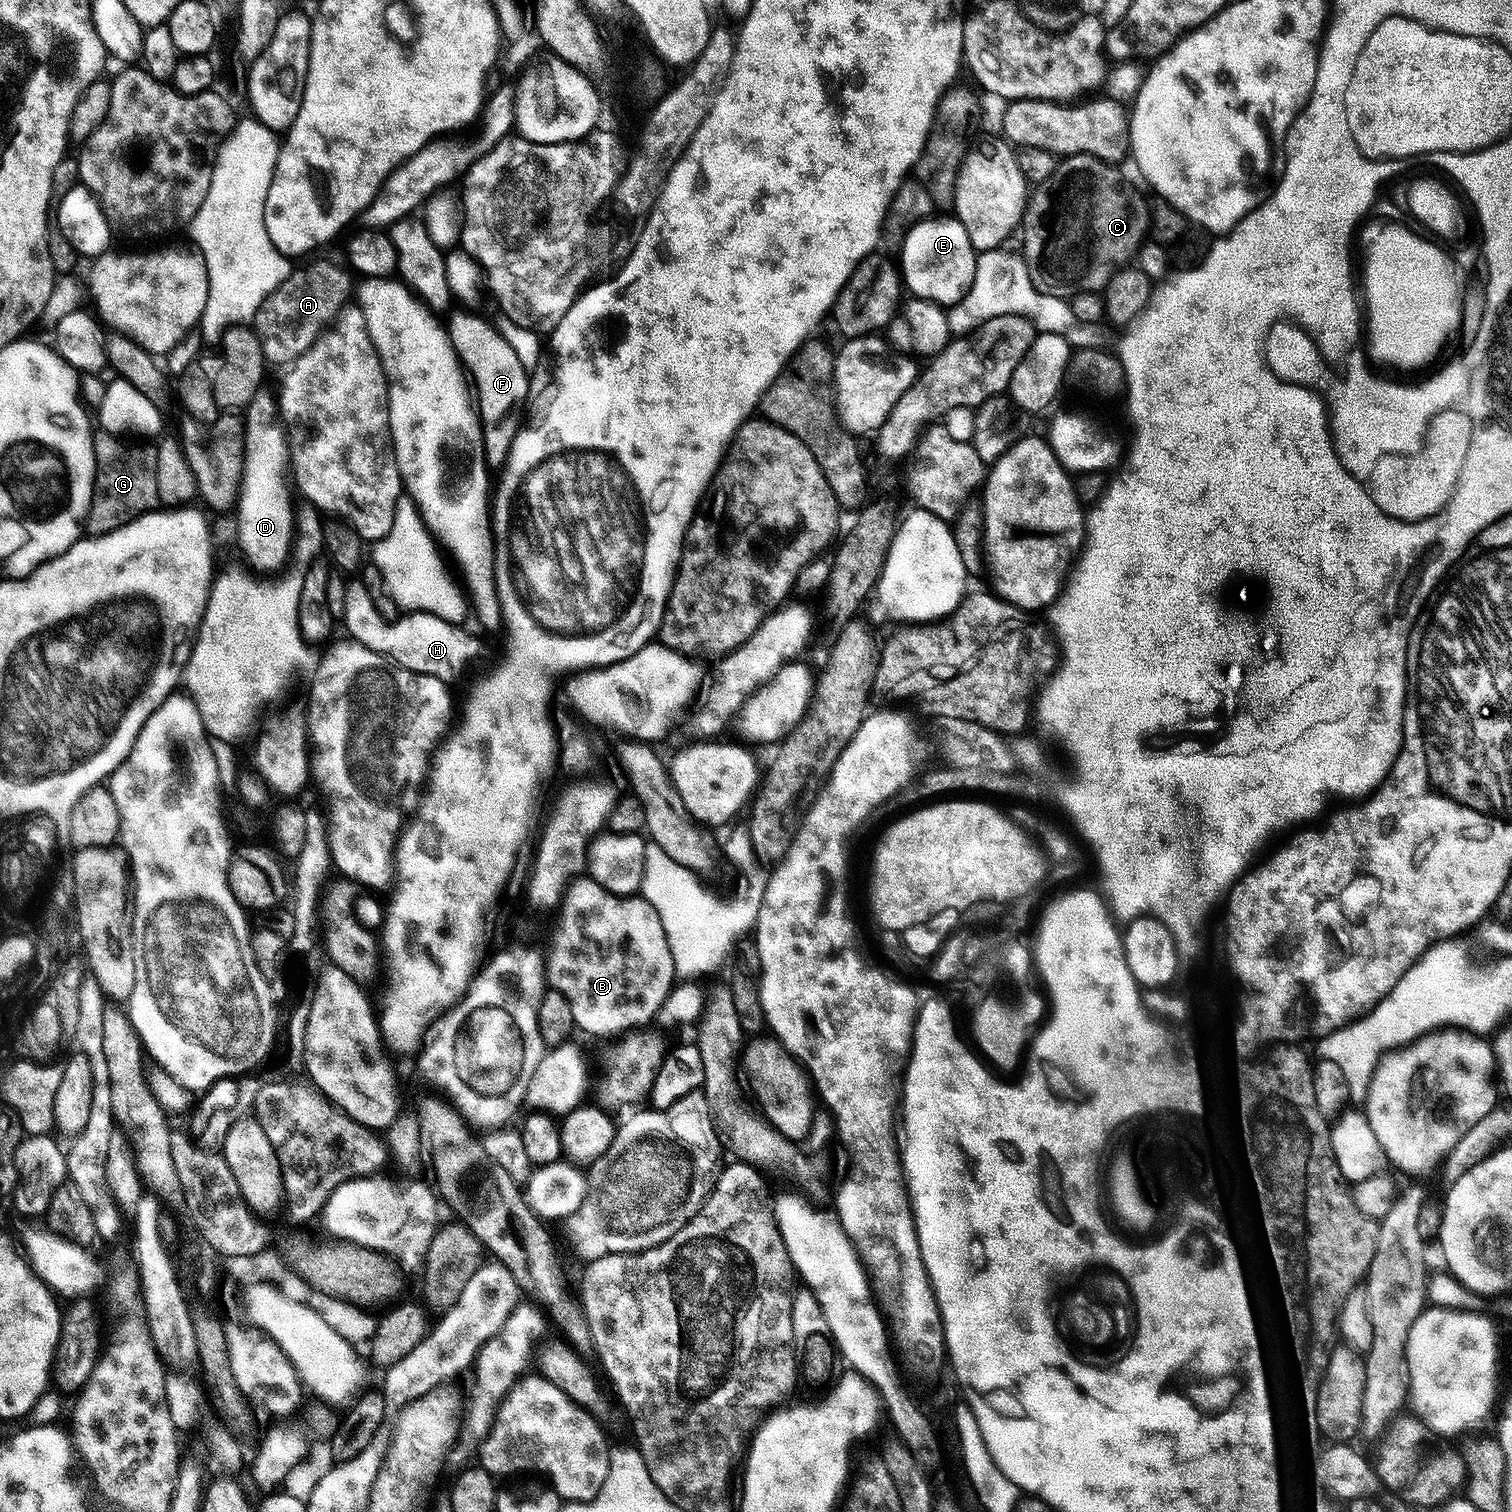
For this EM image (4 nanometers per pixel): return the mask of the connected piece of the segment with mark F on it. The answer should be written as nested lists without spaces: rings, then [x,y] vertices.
[[[460,311],[464,312],[454,313],[452,321],[447,321],[448,336],[452,340],[452,349],[460,357],[460,362],[464,365],[467,375],[474,385],[474,400],[478,405],[481,423],[484,425],[485,455],[488,457],[489,465],[500,466],[508,459],[510,446],[516,435],[519,434],[522,421],[526,416],[526,405],[530,400],[530,391],[528,392],[530,374],[523,368],[522,362],[518,360],[518,355],[514,354],[513,347],[498,332],[491,319],[483,320],[480,316],[471,316],[468,313],[471,311]]]

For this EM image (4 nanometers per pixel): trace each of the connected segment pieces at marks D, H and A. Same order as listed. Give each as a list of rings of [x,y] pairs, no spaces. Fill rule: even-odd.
[[[261,390],[254,394],[254,398],[251,402],[248,403],[248,407],[246,409],[246,415],[248,417],[244,420],[244,430],[246,432],[246,436],[244,435],[244,443],[245,443],[245,455],[244,455],[244,478],[243,485],[240,489],[239,501],[238,501],[238,509],[240,508],[240,513],[236,516],[236,536],[240,539],[240,548],[244,551],[244,556],[246,559],[250,560],[252,563],[257,564],[260,568],[280,568],[283,569],[285,567],[284,559],[289,559],[290,549],[294,544],[294,508],[292,512],[292,500],[288,497],[288,488],[290,492],[290,480],[289,480],[289,472],[290,472],[290,453],[288,451],[288,437],[286,435],[285,429],[282,427],[281,421],[278,419],[278,400],[275,395],[272,396],[267,390]]]
[[[360,578],[348,584],[346,606],[342,623],[348,627],[347,635],[362,646],[380,652],[401,668],[418,672],[421,676],[433,676],[445,682],[459,678],[468,659],[479,650],[480,644],[468,636],[467,627],[451,624],[434,614],[425,612],[411,613],[412,624],[387,621],[375,608],[367,587]]]
[[[328,260],[308,264],[297,272],[296,269],[289,271],[286,279],[268,295],[266,302],[262,302],[256,311],[254,331],[269,365],[291,365],[340,315],[354,292],[353,277],[345,272]]]

